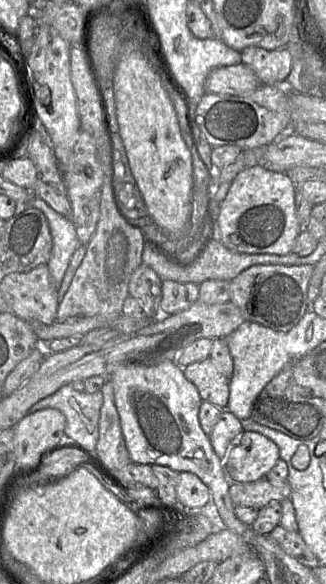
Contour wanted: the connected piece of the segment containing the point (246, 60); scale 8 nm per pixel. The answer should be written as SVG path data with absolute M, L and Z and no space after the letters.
M248 46L240 53L242 63L255 72L262 85L285 81L292 68L292 56L287 48L267 50Z

